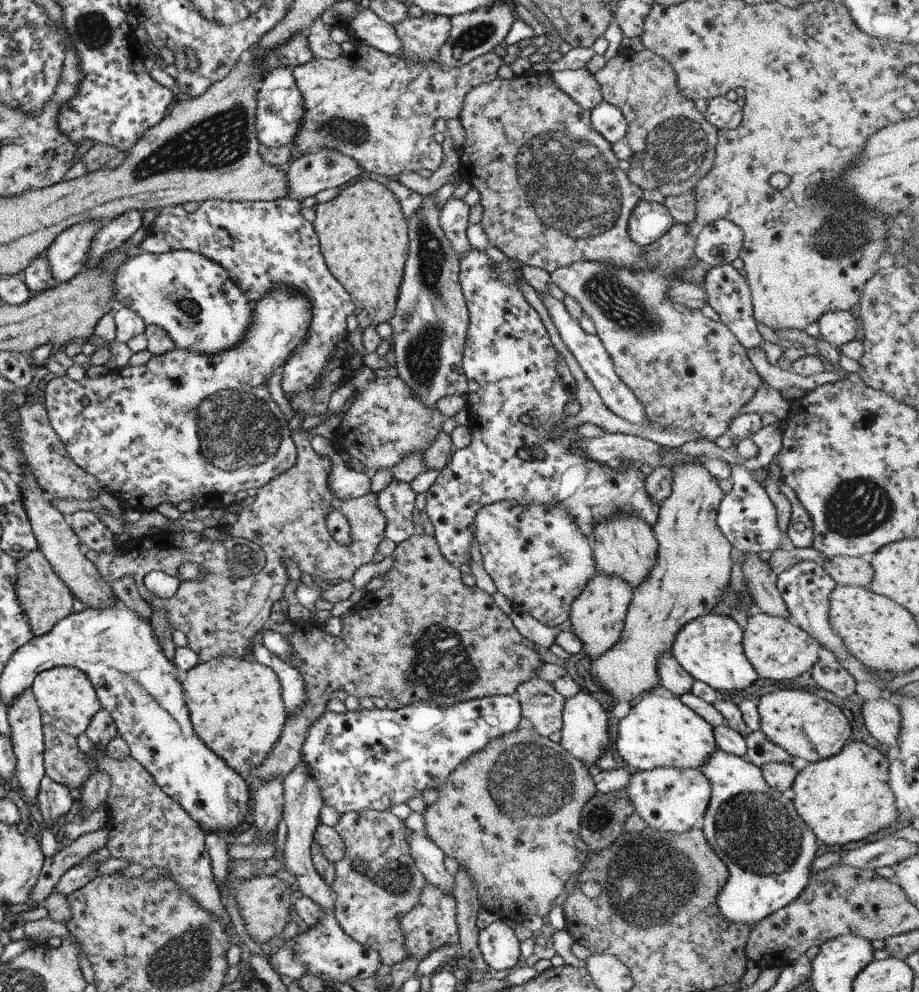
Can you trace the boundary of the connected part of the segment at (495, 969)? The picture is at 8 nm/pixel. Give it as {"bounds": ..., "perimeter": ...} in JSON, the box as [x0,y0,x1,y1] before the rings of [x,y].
{"bounds":[477,918,519,975],"perimeter":[[[499,918],[490,920],[486,928],[478,931],[477,942],[482,959],[495,975],[515,966],[519,960],[519,946],[513,929]]]}

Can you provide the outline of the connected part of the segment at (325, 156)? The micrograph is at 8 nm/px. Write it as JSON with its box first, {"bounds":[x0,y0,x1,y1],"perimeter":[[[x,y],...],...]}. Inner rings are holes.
{"bounds":[284,149,364,203],"perimeter":[[[319,149],[310,153],[303,153],[284,169],[288,180],[289,198],[308,203],[317,192],[326,188],[341,187],[342,184],[347,185],[349,180],[353,180],[355,176],[364,172],[355,159],[333,149]]]}

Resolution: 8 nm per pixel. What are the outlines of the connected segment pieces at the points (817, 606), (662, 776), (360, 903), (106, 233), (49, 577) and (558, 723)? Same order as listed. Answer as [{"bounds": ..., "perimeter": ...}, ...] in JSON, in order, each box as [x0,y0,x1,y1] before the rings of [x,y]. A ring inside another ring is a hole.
[{"bounds":[776,561,886,691],"perimeter":[[[809,561],[797,562],[776,576],[776,587],[782,601],[785,603],[788,616],[801,630],[804,630],[812,639],[815,639],[821,653],[835,659],[853,678],[855,682],[871,682],[881,691],[885,689],[886,682],[882,681],[873,671],[862,665],[844,647],[841,638],[828,621],[829,595],[836,582],[822,569],[821,564]]]},{"bounds":[625,767,710,834],"perimeter":[[[655,767],[651,770],[630,772],[625,790],[634,806],[634,812],[647,823],[647,827],[681,834],[702,819],[710,799],[710,784],[699,769]]]},{"bounds":[331,810,427,966],"perimeter":[[[364,810],[358,813],[343,813],[333,830],[337,831],[344,846],[342,857],[333,863],[336,876],[331,886],[335,896],[334,917],[339,926],[355,942],[372,948],[384,965],[391,966],[409,958],[400,929],[400,915],[409,913],[420,903],[419,897],[427,882],[412,859],[408,840],[404,839],[405,824],[387,810]]]},{"bounds":[85,210,145,269],"perimeter":[[[128,210],[115,217],[111,221],[107,221],[105,225],[94,234],[88,250],[88,261],[85,269],[94,267],[100,258],[109,251],[116,249],[141,226],[141,214],[145,210],[136,211]]]},{"bounds":[15,548,73,636],"perimeter":[[[38,548],[16,562],[16,573],[15,594],[28,618],[32,636],[46,635],[56,622],[72,612],[73,596],[63,582],[58,579],[51,565],[45,560]]]},{"bounds":[514,677,564,737],"perimeter":[[[535,677],[519,683],[514,696],[520,706],[521,716],[532,723],[532,728],[542,737],[559,732],[562,727],[564,698],[552,683]]]}]

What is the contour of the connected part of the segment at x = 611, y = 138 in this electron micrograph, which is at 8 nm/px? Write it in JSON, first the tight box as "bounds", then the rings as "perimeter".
{"bounds":[590,101,627,145],"perimeter":[[[602,101],[590,111],[590,125],[610,145],[623,140],[627,123],[621,111],[615,106]]]}

